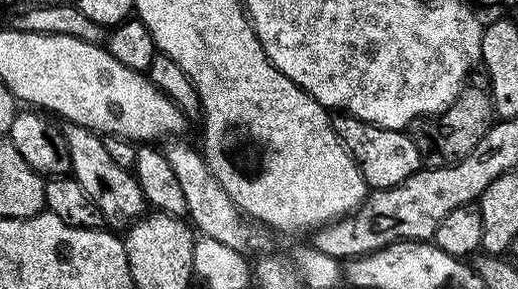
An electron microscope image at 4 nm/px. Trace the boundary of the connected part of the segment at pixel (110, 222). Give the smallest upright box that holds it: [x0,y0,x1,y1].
[63,122,147,233]

